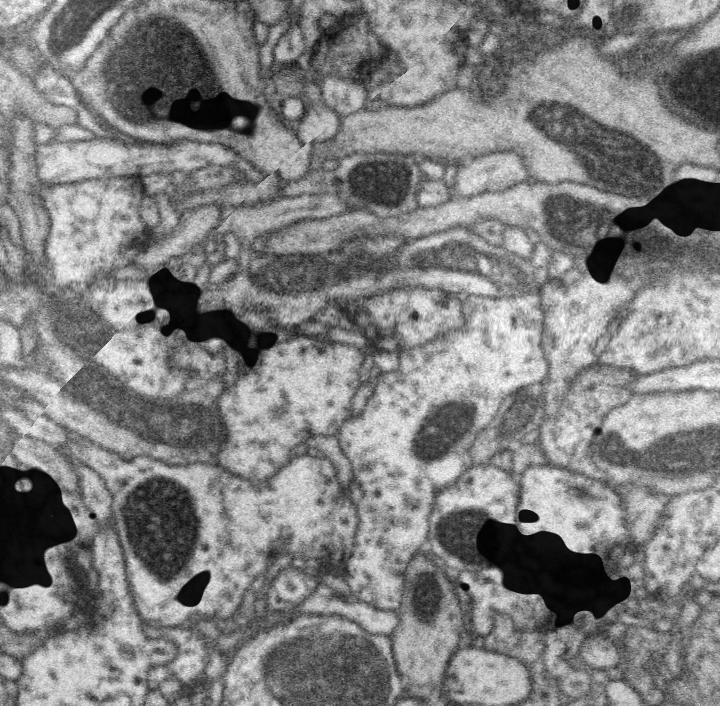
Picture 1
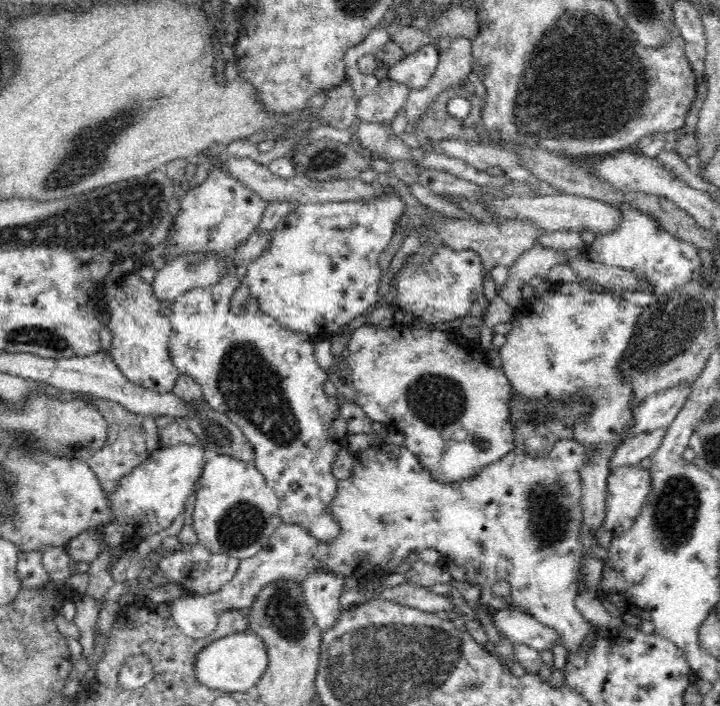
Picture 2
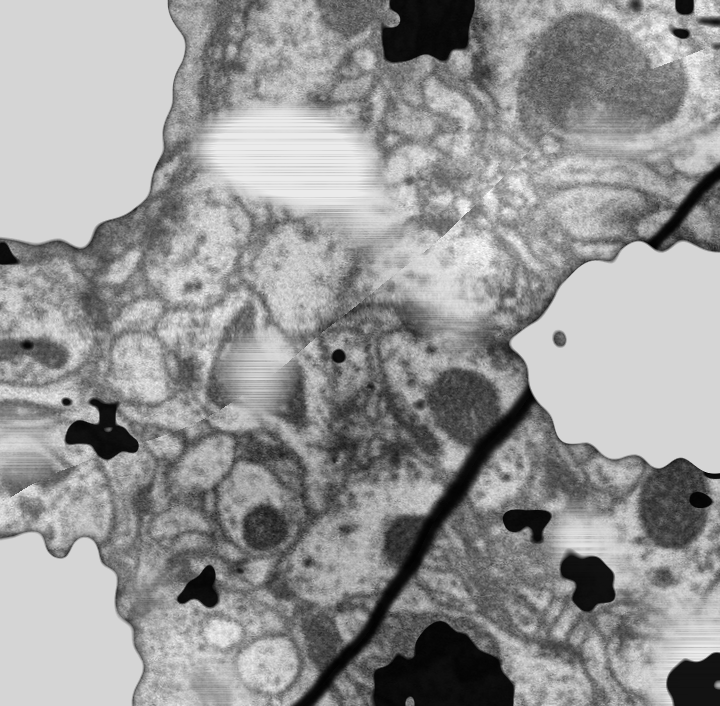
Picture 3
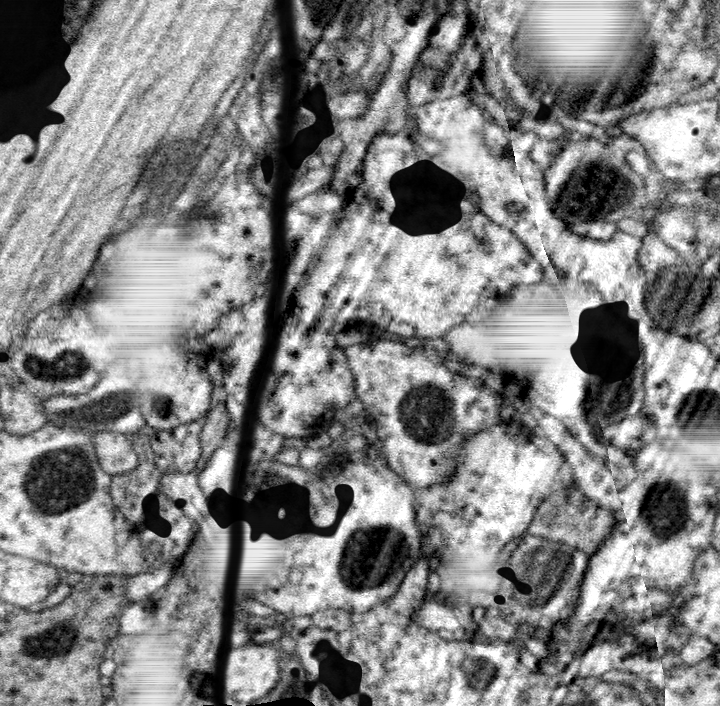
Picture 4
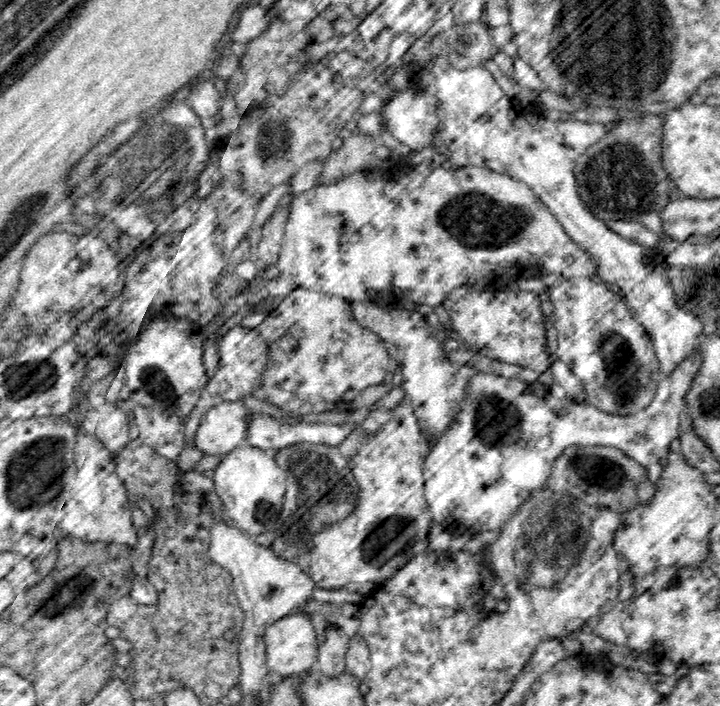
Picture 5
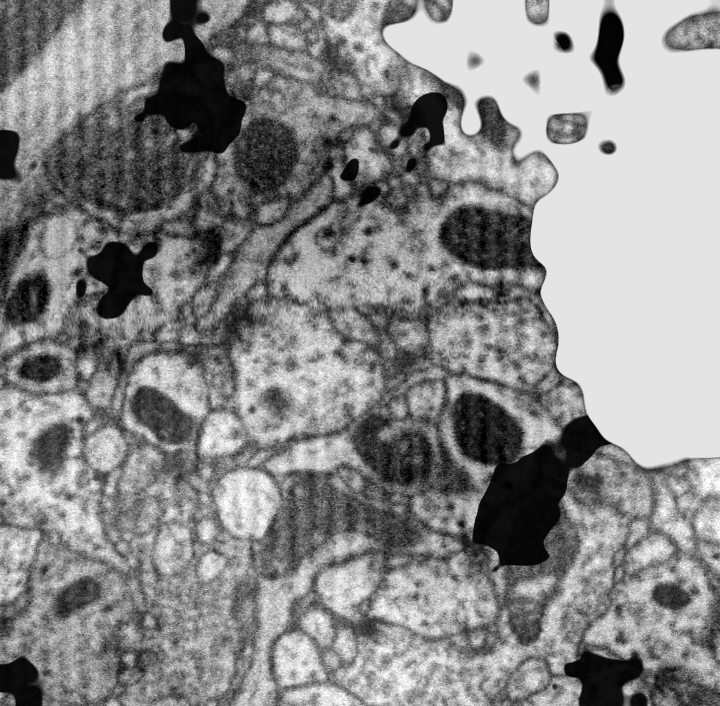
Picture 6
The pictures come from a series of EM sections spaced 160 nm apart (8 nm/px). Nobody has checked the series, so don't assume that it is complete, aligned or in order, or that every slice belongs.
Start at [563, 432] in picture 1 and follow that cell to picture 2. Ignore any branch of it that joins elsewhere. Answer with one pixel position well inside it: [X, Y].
[126, 448]

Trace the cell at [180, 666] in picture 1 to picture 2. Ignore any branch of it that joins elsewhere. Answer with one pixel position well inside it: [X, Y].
[519, 628]

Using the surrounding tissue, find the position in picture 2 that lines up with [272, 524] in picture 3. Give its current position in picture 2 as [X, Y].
[250, 522]

